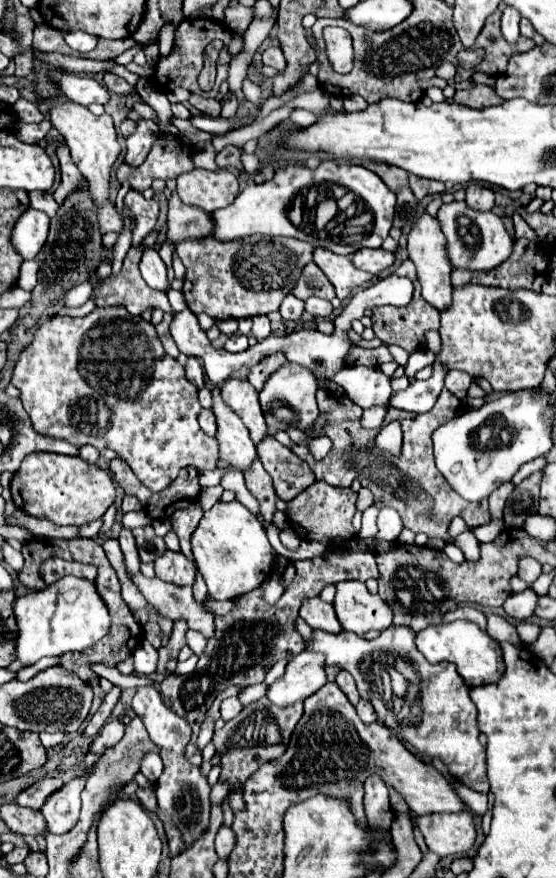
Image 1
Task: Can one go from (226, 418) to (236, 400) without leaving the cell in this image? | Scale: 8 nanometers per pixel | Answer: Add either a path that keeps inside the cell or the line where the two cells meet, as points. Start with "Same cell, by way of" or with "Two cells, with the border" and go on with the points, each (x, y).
Two cells, with the border (219, 386), (223, 402), (241, 418), (243, 424), (248, 428), (251, 440), (257, 445)

